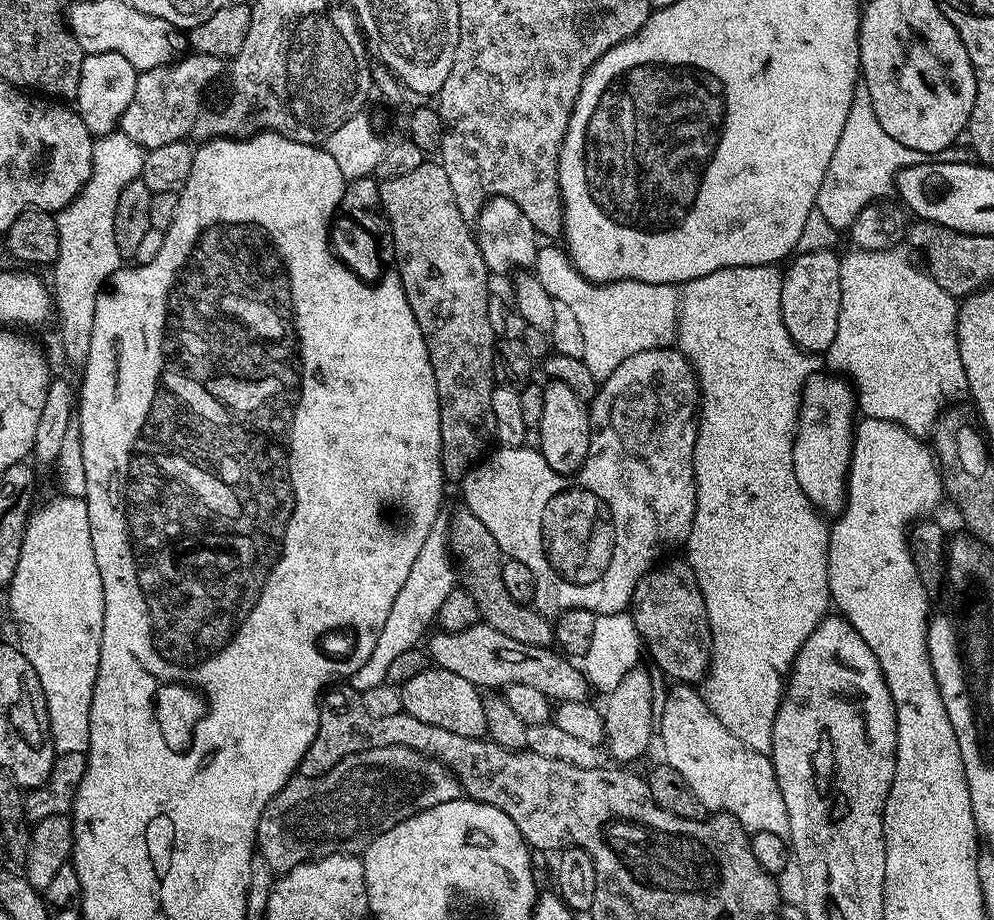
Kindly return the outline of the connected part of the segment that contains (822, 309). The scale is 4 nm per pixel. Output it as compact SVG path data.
M803 252L783 269L781 282L781 314L786 330L802 351L815 354L827 353L834 342L836 319L842 302L840 289L841 257L836 252Z

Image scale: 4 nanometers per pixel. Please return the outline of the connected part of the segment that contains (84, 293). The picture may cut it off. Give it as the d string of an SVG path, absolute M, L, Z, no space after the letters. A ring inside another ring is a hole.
M119 130L95 137L92 141L92 173L86 186L67 206L55 213L60 241L50 279L54 289L54 316L57 321L60 319L60 348L65 358L76 366L82 366L90 354L94 310L104 291L100 281L112 272L112 268L120 271L122 267L122 257L114 242L114 214L122 190L130 182L143 177L145 155L145 148Z

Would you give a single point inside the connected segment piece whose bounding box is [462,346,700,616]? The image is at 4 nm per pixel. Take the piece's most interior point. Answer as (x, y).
(587, 539)

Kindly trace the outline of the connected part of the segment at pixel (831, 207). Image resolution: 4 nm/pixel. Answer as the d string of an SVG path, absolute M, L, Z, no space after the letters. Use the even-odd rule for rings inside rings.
M874 106L860 108L860 116L856 116L854 122L849 112L837 149L830 158L826 175L819 186L815 209L825 216L835 231L845 231L852 226L862 209L884 197L886 179L889 181L901 169L920 164L923 159L923 153L910 150L886 133L878 122Z

